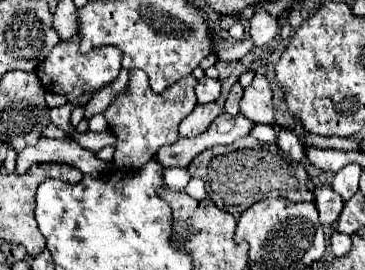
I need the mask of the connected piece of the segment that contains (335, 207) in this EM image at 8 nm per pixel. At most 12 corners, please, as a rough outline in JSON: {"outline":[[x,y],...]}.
{"outline":[[330,186],[316,188],[322,224],[334,224],[344,208]]}

